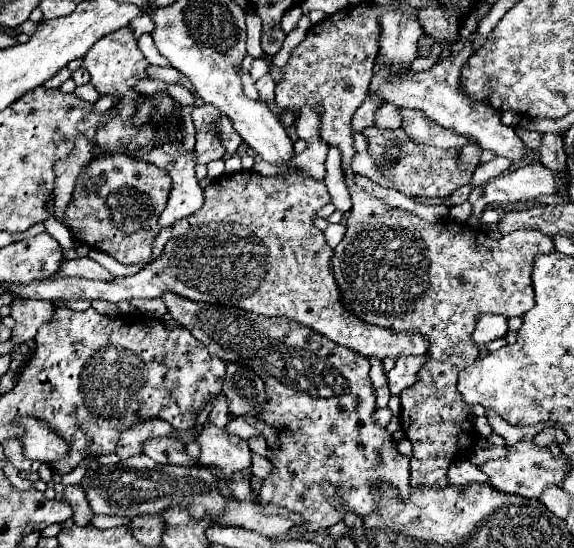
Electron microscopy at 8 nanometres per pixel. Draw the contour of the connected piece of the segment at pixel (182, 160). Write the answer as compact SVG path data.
M168 140L168 142L158 142L152 146L152 150L146 150L146 148L138 148L134 150L136 158L138 160L146 160L146 162L152 162L154 166L158 168L164 168L170 176L172 176L172 190L170 190L170 198L168 198L168 206L166 210L160 214L160 228L164 226L170 226L190 214L194 214L200 206L202 206L202 188L198 184L198 178L194 174L194 166L196 166L196 150L186 150L182 146L182 142L178 140Z

